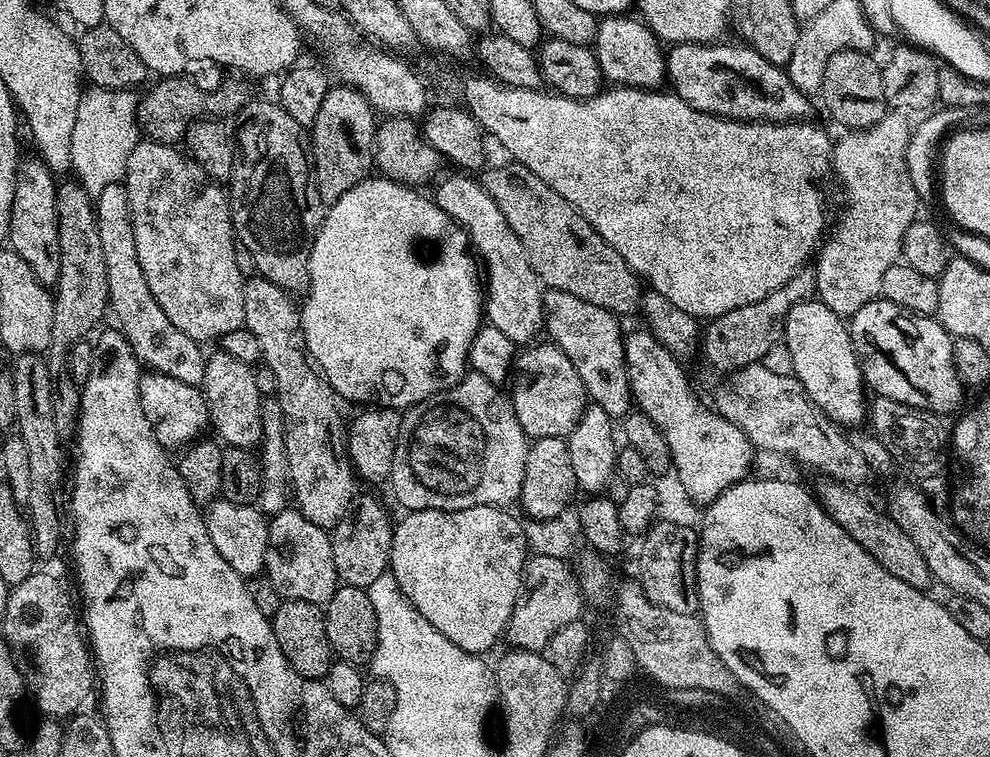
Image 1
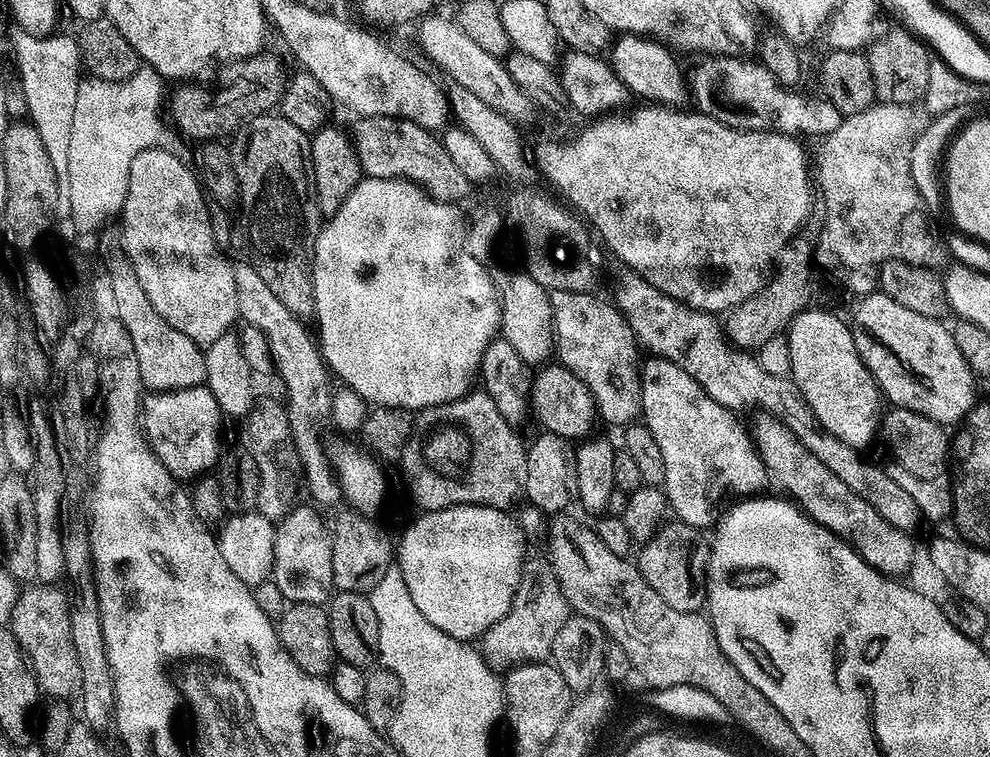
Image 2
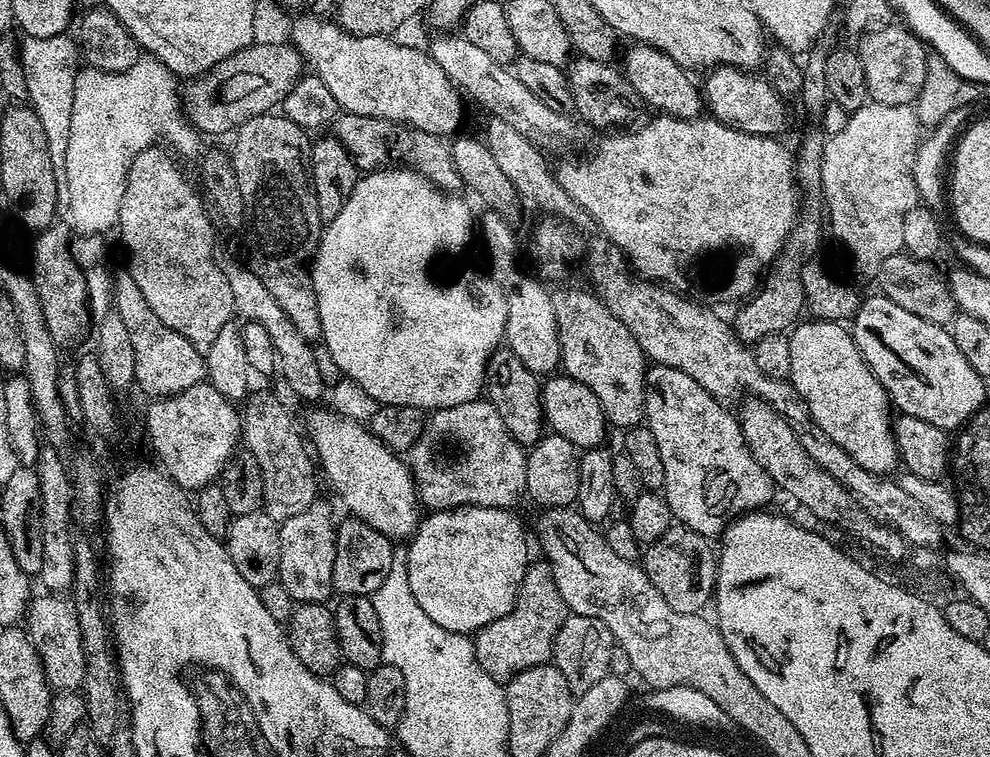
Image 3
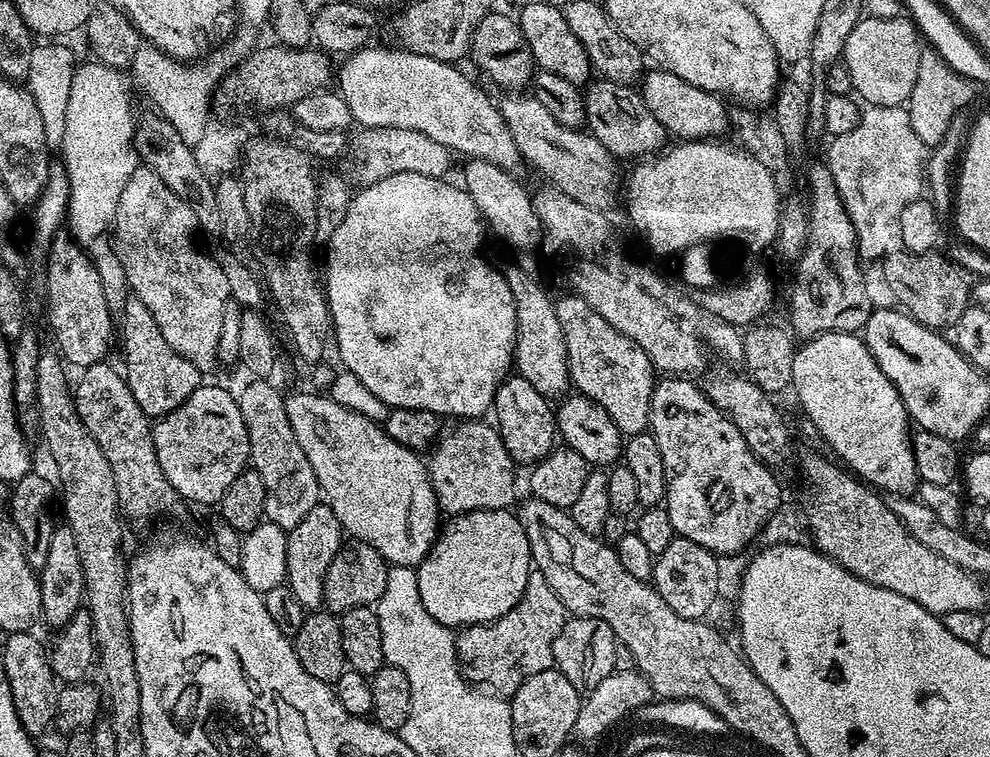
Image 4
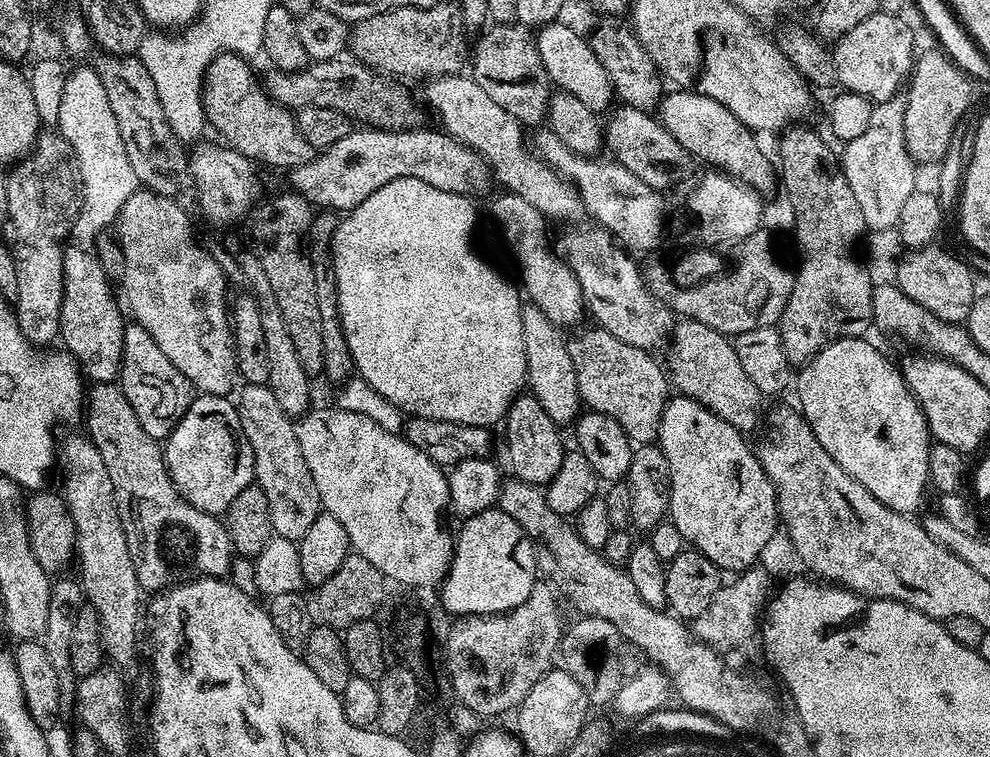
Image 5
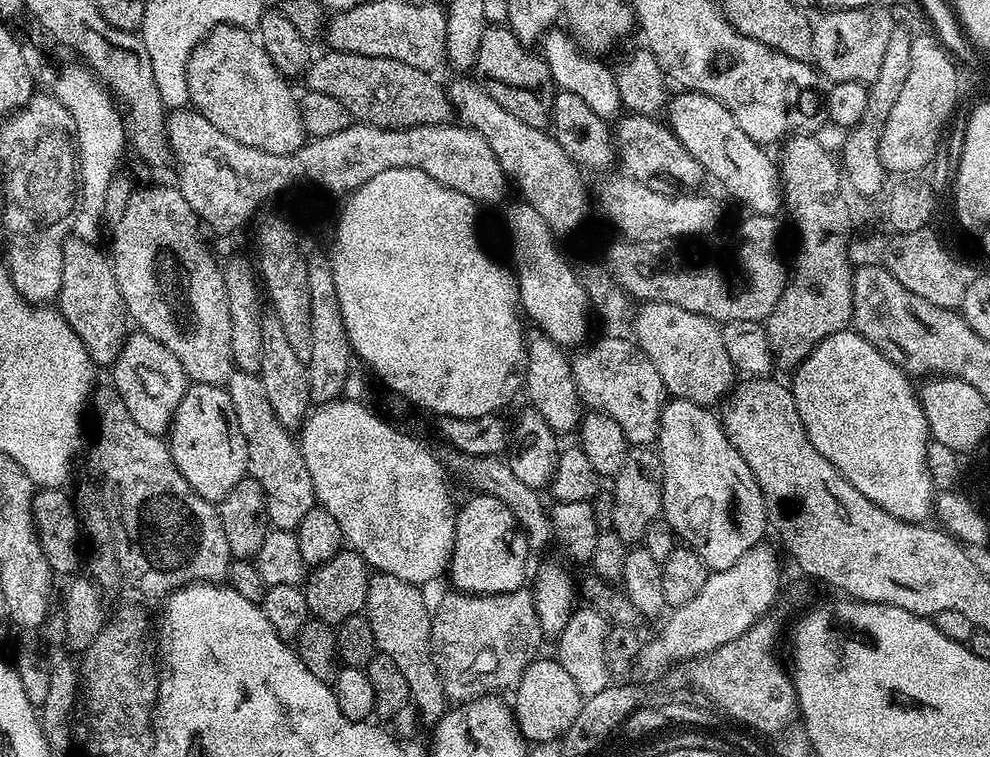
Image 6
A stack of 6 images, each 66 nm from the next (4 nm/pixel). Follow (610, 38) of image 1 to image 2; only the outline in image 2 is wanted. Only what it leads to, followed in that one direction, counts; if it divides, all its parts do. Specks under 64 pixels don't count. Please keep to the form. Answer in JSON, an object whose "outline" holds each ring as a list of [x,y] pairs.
{"outline":[[[620,34],[615,37],[611,52],[610,63],[614,74],[618,74],[633,97],[641,96],[644,99],[641,101],[656,106],[680,106],[684,99],[689,99],[685,69],[680,69],[679,62],[672,57],[673,49],[669,45],[643,34]]]}

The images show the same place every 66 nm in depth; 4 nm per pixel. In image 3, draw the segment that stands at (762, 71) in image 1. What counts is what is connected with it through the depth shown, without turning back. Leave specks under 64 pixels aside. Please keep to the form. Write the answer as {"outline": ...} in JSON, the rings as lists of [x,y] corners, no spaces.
{"outline":[[[728,65],[713,69],[707,76],[709,77],[702,86],[702,94],[713,119],[752,136],[781,135],[780,132],[790,120],[789,103],[785,97],[778,95],[765,77]]]}

